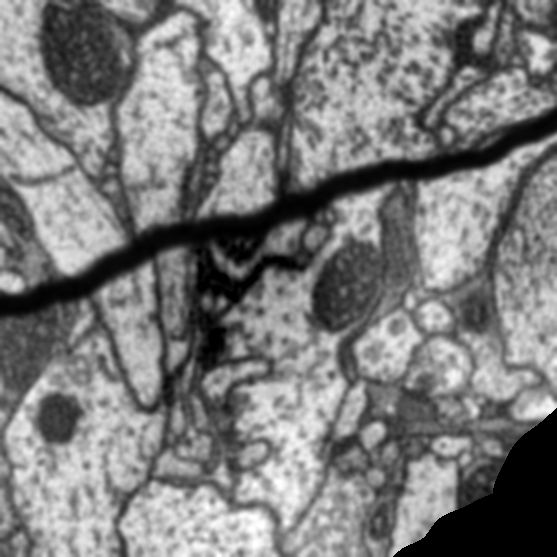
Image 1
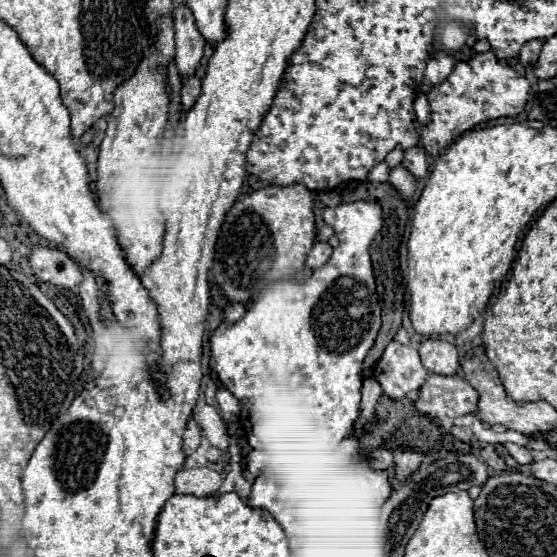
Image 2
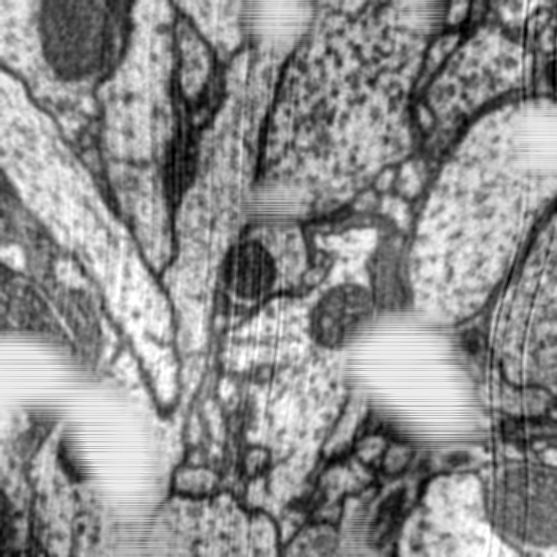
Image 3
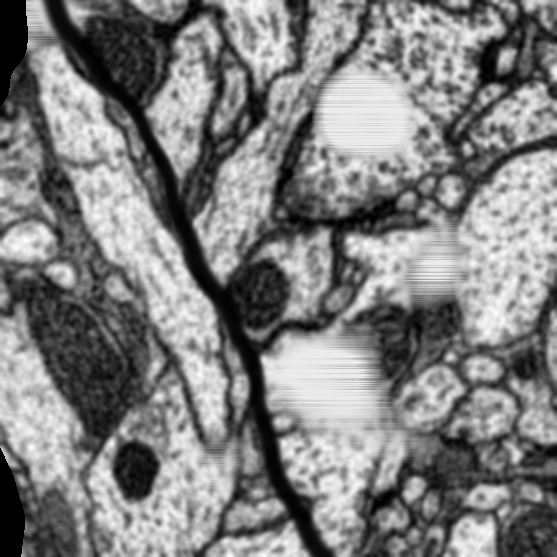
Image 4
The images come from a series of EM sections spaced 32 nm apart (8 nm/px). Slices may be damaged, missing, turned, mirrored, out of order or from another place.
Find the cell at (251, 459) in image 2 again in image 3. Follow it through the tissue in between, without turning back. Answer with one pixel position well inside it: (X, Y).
(255, 460)

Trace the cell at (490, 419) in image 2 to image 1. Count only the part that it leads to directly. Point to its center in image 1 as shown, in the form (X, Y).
(477, 326)

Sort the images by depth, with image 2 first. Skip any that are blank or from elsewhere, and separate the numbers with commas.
2, 3, 4, 1

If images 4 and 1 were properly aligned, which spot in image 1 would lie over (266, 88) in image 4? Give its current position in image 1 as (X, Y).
(246, 90)

